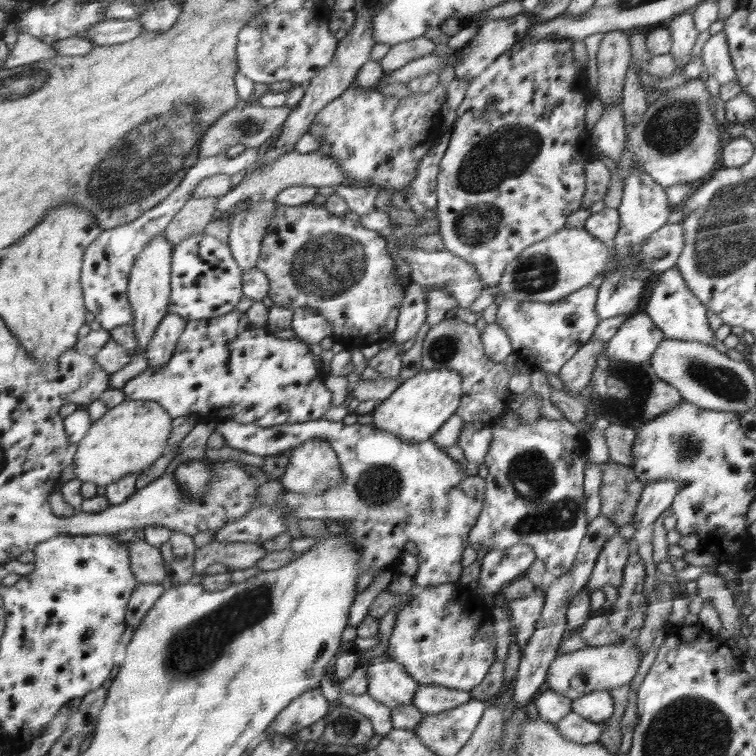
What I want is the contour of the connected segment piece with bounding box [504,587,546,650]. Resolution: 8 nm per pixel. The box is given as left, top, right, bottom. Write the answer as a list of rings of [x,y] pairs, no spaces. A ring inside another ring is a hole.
[[[535,588],[528,596],[518,600],[507,600],[505,602],[512,610],[512,628],[510,636],[522,650],[528,639],[534,634],[538,619],[545,603],[545,588]]]

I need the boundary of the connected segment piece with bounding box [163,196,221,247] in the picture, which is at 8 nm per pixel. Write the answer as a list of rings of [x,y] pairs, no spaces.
[[[221,196],[206,198],[190,198],[183,208],[176,213],[174,220],[164,229],[164,237],[168,243],[176,246],[194,234],[203,233],[204,227],[210,222],[216,201]]]

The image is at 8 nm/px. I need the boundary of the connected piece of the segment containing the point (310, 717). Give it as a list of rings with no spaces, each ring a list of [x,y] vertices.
[[[319,687],[309,690],[302,696],[295,698],[290,705],[272,721],[265,730],[266,734],[277,732],[287,737],[299,730],[326,718],[329,700],[320,692]]]

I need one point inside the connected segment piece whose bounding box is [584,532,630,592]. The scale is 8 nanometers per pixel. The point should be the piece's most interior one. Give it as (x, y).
(609, 569)

